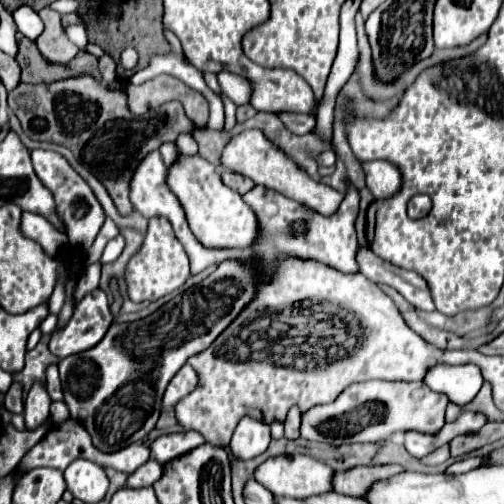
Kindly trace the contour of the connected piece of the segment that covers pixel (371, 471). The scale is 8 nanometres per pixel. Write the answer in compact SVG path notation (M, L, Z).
M359 465L347 471L335 471L331 485L335 493L361 497L373 481L393 477L401 471L403 471L401 465Z

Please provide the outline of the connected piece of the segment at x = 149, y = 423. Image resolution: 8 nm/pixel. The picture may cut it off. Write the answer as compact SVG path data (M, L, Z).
M225 261L203 283L177 295L149 317L133 323L113 321L95 347L59 361L69 413L85 423L97 449L105 453L119 451L141 441L155 427L169 381L189 355L209 347L239 315L241 307L253 299L253 283L249 267Z

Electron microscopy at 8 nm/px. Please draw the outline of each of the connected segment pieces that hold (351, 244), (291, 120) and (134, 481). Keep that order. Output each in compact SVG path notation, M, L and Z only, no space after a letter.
M255 185L243 195L243 199L249 207L253 207L261 223L261 237L253 245L253 249L257 251L257 255L261 255L263 261L271 263L277 255L297 255L303 259L317 259L345 273L357 271L355 253L359 249L359 243L355 221L359 213L359 193L353 185L347 189L347 197L343 199L341 207L329 217L319 215L317 211L303 207L301 203L263 185Z
M279 113L281 121L297 135L311 133L315 129L317 119L313 115L301 115L301 113Z
M149 459L147 463L143 463L135 473L131 473L127 477L127 487L139 489L139 487L149 487L151 483L155 483L163 473L161 463L153 463L153 459Z

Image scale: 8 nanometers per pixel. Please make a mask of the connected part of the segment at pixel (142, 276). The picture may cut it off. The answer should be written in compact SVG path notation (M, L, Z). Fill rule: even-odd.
M151 219L147 237L139 249L139 253L127 265L127 285L129 299L139 301L157 301L175 289L179 289L191 277L189 259L183 245L175 239L171 223L167 219Z

